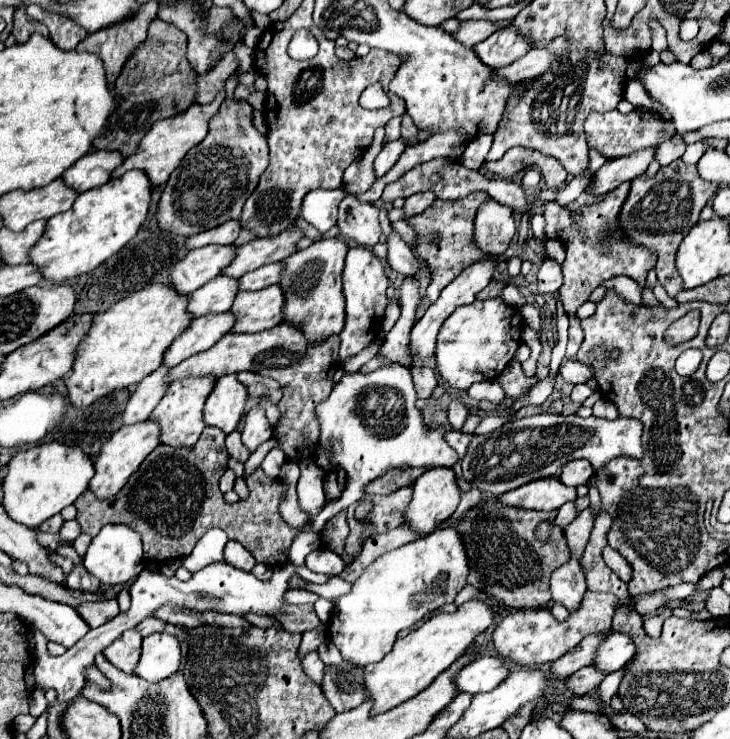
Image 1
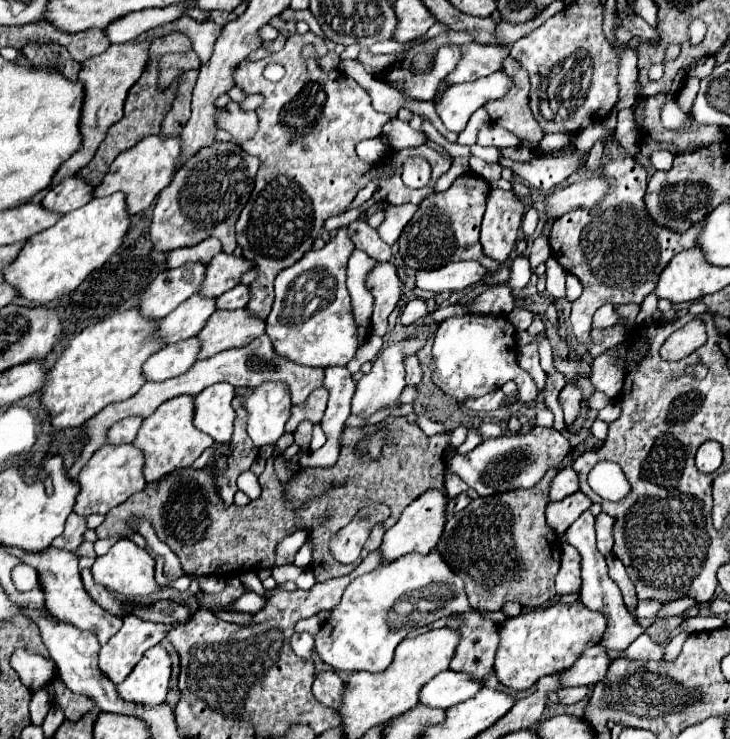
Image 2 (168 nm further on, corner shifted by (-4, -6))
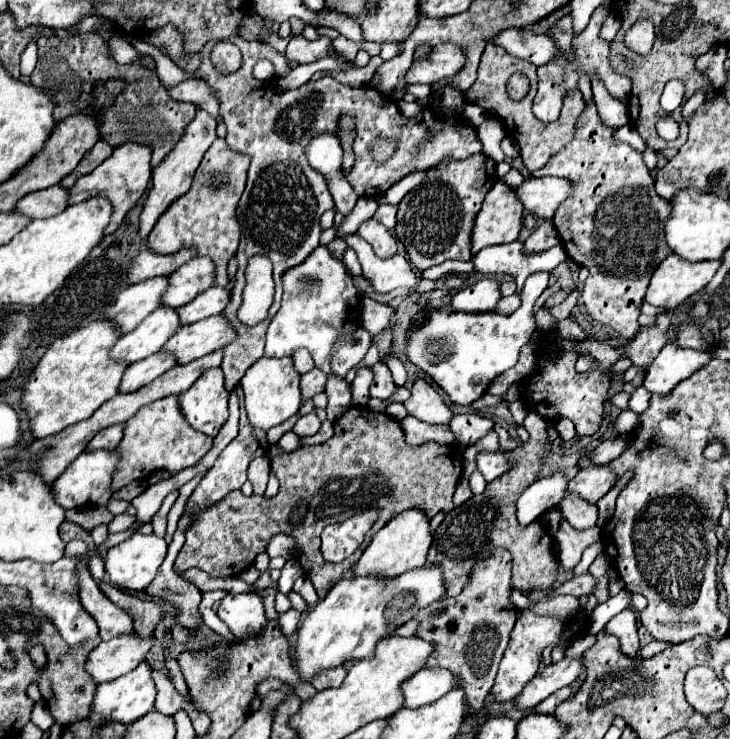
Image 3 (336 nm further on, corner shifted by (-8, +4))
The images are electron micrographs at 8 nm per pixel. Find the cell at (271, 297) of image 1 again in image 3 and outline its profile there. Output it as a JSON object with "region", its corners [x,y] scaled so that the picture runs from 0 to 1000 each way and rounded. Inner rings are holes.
{"region":[[[297,425],[281,433],[273,433],[267,438],[248,441],[221,471],[221,476],[232,476],[240,482],[242,493],[259,493],[270,484],[278,484],[319,457],[319,444],[314,444],[314,436]]]}

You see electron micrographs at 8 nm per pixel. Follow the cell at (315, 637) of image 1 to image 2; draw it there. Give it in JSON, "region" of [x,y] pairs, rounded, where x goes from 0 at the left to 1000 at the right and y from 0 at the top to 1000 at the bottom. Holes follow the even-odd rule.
{"region":[[[429,834],[429,836],[421,836],[421,839],[410,839],[407,847],[404,847],[404,855],[421,855],[421,858],[434,858],[440,853],[440,839],[437,834]]]}

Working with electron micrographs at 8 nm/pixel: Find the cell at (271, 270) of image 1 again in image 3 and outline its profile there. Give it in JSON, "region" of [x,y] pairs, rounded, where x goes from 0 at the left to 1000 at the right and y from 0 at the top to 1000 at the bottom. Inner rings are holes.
{"region":[[[286,390],[281,395],[270,398],[259,411],[242,417],[245,438],[253,441],[253,438],[264,438],[270,433],[300,425],[308,417],[308,411],[314,409],[314,395],[316,392],[308,392],[308,390]]]}

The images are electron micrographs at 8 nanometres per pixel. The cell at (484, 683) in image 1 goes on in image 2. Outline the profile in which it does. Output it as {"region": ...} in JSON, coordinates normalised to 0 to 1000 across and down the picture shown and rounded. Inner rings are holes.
{"region":[[[612,907],[610,912],[599,912],[599,917],[577,934],[577,953],[590,958],[618,958],[648,945],[662,928],[664,926],[651,920],[645,912]]]}

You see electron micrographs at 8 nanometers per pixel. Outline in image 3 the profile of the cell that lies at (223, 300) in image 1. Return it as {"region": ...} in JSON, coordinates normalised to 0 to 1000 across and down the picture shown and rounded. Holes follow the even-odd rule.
{"region":[[[215,417],[182,449],[160,460],[160,465],[149,476],[149,484],[158,490],[171,490],[171,493],[190,490],[218,476],[221,468],[242,449],[242,444],[245,438],[242,438],[240,419]]]}

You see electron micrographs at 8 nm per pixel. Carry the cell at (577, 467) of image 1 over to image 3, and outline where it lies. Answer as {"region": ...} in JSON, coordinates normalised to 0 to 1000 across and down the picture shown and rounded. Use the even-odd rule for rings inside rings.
{"region":[[[760,639],[749,647],[733,650],[708,677],[708,704],[714,712],[722,712],[741,701],[744,693],[763,685],[771,666],[777,663],[777,647],[768,639]]]}

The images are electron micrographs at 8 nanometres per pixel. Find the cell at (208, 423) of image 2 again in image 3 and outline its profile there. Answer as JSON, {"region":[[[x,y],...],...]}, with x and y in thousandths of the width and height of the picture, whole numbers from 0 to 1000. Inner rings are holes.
{"region":[[[286,498],[278,503],[270,517],[242,539],[256,574],[284,590],[295,593],[314,566],[314,533],[305,522],[303,498]]]}

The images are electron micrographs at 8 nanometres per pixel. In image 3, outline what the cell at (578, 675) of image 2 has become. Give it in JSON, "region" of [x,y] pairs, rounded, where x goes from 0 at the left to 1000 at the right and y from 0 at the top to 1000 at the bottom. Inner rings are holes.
{"region":[[[771,890],[768,896],[744,904],[744,909],[733,912],[733,917],[727,923],[722,923],[716,936],[705,945],[705,958],[730,961],[752,939],[763,936],[771,928],[785,926],[788,917],[793,915],[796,904],[799,904],[796,893],[779,893],[779,890]]]}

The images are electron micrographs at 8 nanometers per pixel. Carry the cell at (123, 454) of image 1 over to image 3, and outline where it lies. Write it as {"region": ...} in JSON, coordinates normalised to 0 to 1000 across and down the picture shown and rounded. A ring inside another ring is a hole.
{"region":[[[152,609],[114,612],[111,617],[105,617],[105,622],[100,622],[100,628],[95,628],[95,633],[70,658],[75,679],[81,685],[86,685],[89,690],[114,687],[114,685],[119,685],[119,679],[130,682],[130,685],[144,685],[152,674],[149,655],[152,655],[152,641],[155,641],[160,622],[163,622],[160,612],[152,612]]]}

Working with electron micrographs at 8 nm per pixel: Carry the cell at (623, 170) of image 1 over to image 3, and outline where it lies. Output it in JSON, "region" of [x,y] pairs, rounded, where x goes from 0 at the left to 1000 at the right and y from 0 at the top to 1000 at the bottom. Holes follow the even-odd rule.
{"region":[[[725,241],[705,257],[722,287],[741,298],[755,298],[758,287],[779,263],[779,246],[768,241]]]}

